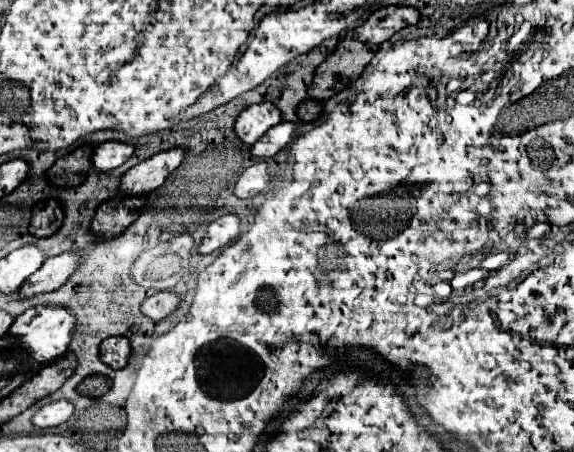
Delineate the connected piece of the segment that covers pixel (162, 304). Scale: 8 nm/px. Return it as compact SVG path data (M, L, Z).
M162 290L142 302L142 312L152 320L162 320L162 318L170 316L172 312L176 312L180 302L182 302L182 298L178 294Z

